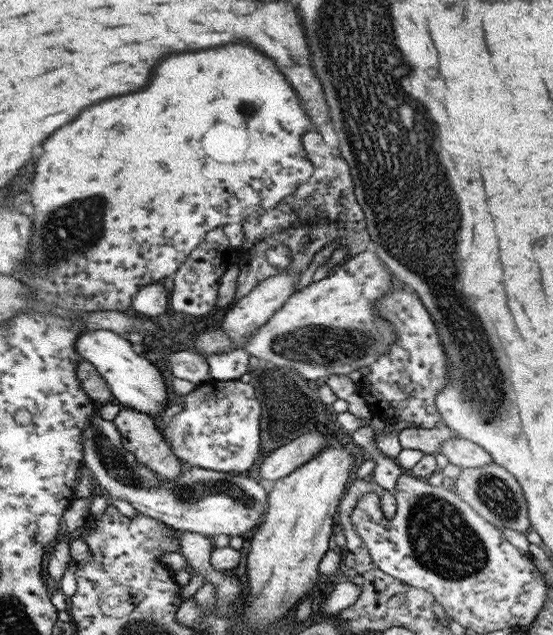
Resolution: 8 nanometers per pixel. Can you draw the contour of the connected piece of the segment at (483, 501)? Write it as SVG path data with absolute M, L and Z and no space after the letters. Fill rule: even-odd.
M494 462L482 467L461 468L461 473L454 480L452 489L462 498L462 501L466 501L478 515L492 525L501 529L504 527L514 529L526 535L531 530L528 503L516 479L505 470Z

